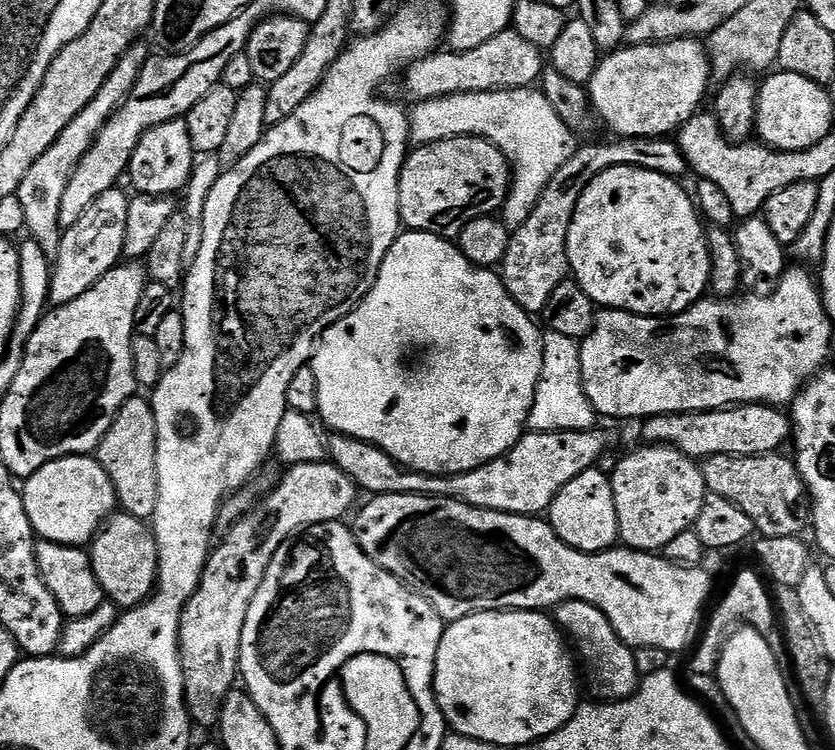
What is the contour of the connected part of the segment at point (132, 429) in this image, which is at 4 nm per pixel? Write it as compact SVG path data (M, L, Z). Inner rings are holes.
M131 396L122 406L122 410L118 410L110 430L96 448L94 459L100 463L102 470L106 470L114 486L117 505L127 515L148 522L154 514L154 506L158 506L158 426L151 403L145 397L143 400L142 396Z

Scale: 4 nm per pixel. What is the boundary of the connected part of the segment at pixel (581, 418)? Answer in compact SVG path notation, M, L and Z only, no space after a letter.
M543 333L544 353L540 381L528 415L528 428L533 432L586 432L597 427L598 417L584 393L579 343L566 334Z

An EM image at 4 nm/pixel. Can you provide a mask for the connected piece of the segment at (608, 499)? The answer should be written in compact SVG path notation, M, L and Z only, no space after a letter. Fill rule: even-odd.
M587 468L578 478L566 482L549 506L546 519L552 525L557 538L579 552L607 552L617 543L620 535L618 514L614 506L612 481L606 473Z

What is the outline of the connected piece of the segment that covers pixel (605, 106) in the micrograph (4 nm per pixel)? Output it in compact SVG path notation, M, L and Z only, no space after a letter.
M699 39L661 40L655 44L633 44L609 51L596 65L588 81L588 98L601 117L608 119L617 137L671 137L691 116L701 111L704 95L712 80L712 65L708 62L707 47Z

